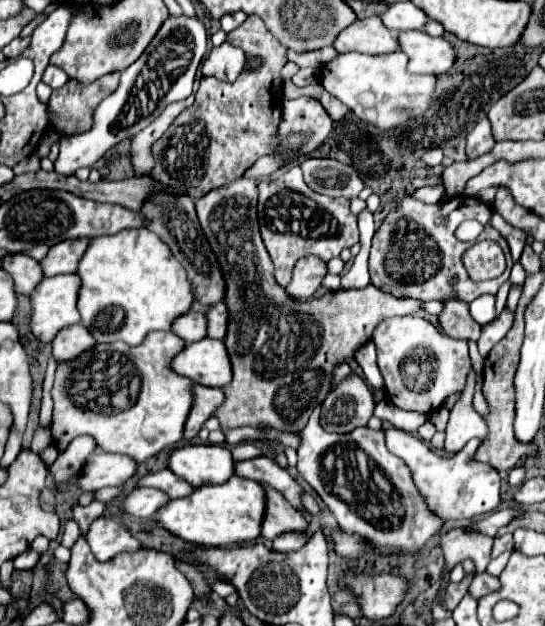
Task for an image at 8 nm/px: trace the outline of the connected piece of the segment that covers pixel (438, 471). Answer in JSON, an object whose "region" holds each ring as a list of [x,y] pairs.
{"region":[[[387,429],[385,435],[387,435],[389,451],[393,455],[401,457],[409,465],[417,489],[429,503],[431,511],[437,513],[439,517],[453,519],[453,521],[455,519],[471,519],[471,517],[489,513],[495,507],[499,507],[499,503],[501,503],[499,473],[491,465],[475,461],[475,451],[481,444],[479,439],[471,439],[457,455],[442,458],[411,433],[405,433],[401,429]]]}

